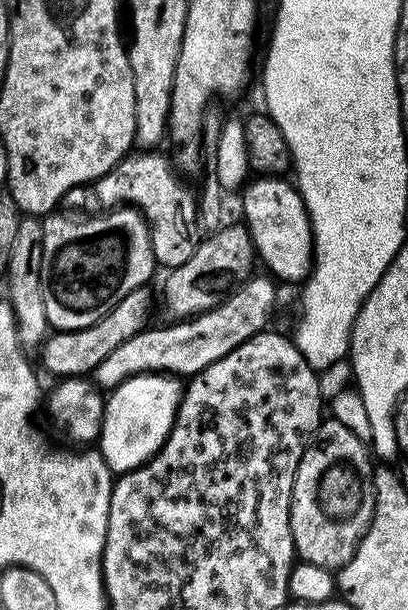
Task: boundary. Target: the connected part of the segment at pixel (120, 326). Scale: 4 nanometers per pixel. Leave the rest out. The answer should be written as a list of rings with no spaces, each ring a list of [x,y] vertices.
[[[144,286],[127,293],[127,297],[123,297],[123,301],[119,301],[119,305],[115,305],[103,318],[95,321],[95,325],[78,331],[58,331],[50,334],[39,348],[42,365],[51,374],[57,375],[56,377],[85,377],[96,372],[99,361],[103,361],[103,357],[107,357],[107,353],[119,349],[119,345],[123,345],[123,341],[135,337],[137,331],[145,330],[150,322],[149,306],[153,303],[149,290],[148,286]]]

